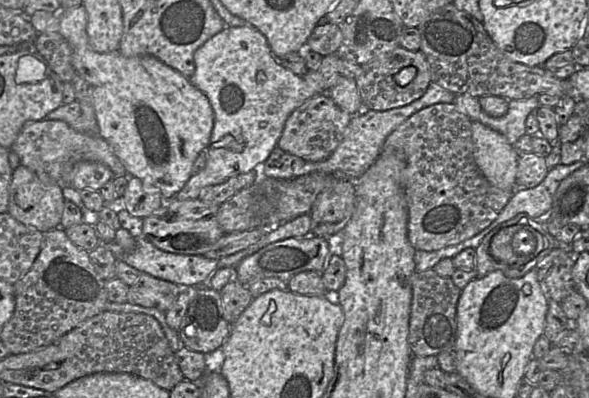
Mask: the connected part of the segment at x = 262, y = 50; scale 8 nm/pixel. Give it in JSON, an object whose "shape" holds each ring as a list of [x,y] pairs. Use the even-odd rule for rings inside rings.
{"shape":[[[250,25],[225,27],[201,45],[193,58],[195,72],[189,80],[208,97],[214,111],[214,127],[204,169],[193,174],[173,198],[166,198],[177,201],[198,199],[202,188],[223,183],[233,176],[251,171],[258,163],[265,163],[276,147],[289,115],[317,94],[303,76],[294,74],[275,60],[266,37]]]}

